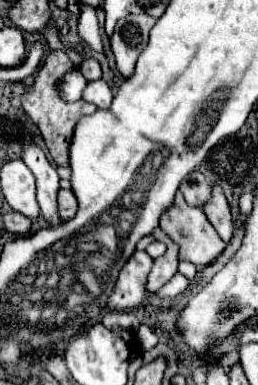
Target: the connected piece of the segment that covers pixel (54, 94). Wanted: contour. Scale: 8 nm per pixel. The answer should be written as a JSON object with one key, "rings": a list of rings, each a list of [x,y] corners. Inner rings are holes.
{"rings":[[[59,50],[51,52],[45,58],[45,62],[39,66],[31,90],[23,96],[23,108],[25,108],[25,112],[39,126],[39,130],[41,130],[41,134],[45,138],[45,144],[47,144],[53,160],[59,166],[69,166],[69,144],[71,144],[71,138],[73,138],[73,128],[79,122],[79,118],[83,118],[87,114],[93,114],[97,110],[97,106],[93,106],[89,102],[73,102],[73,104],[67,104],[61,98],[61,94],[57,90],[57,84],[61,82],[61,78],[69,70],[73,70],[73,62],[69,60],[69,56],[65,52],[59,52]]]}

